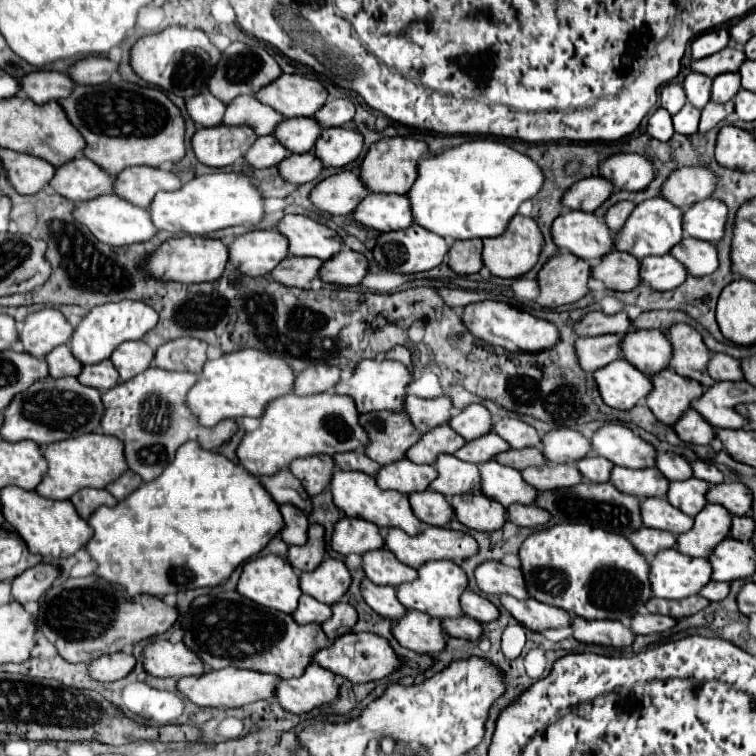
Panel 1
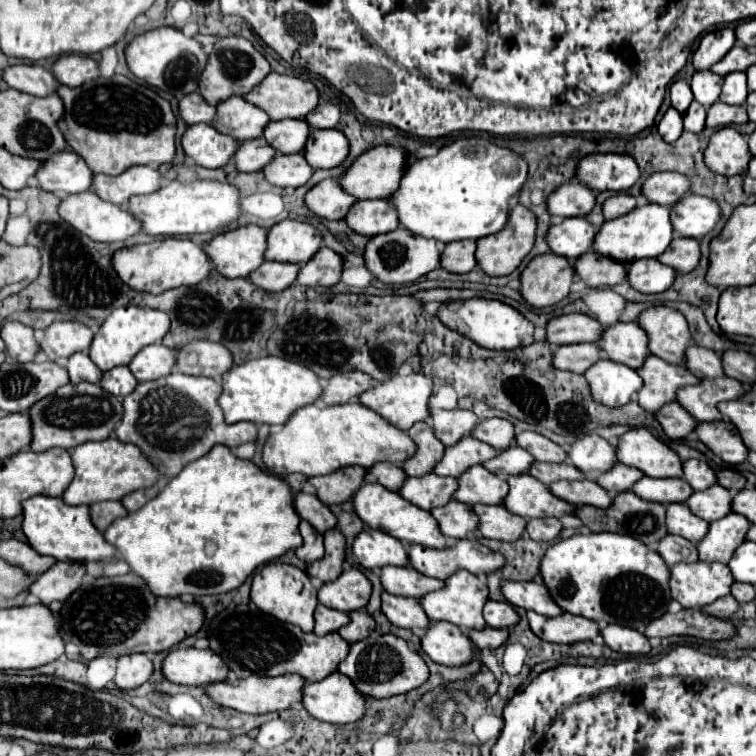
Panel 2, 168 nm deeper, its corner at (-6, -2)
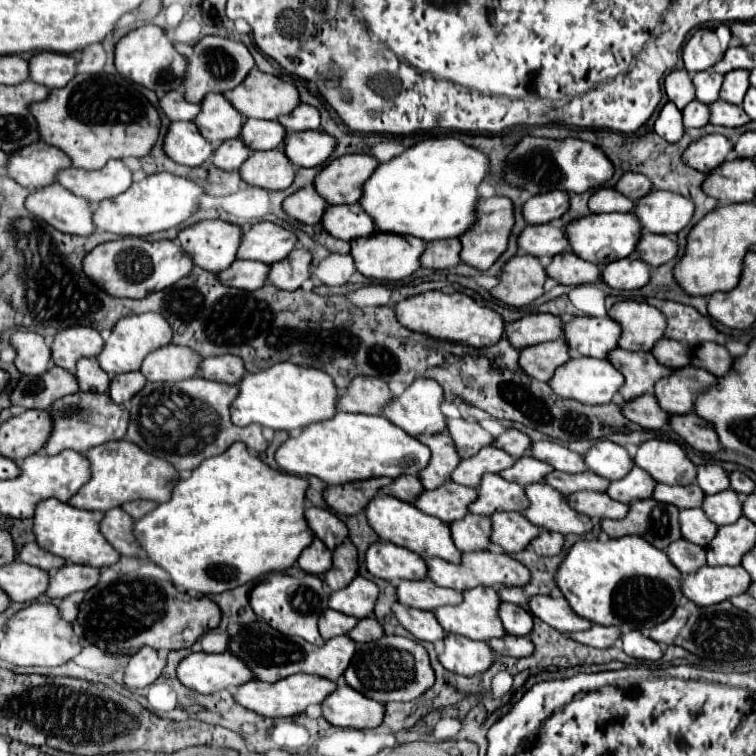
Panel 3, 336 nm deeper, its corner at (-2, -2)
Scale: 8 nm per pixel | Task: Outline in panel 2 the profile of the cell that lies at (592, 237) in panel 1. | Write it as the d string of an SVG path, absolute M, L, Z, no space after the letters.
M564 218L548 230L548 246L554 254L576 260L592 250L596 228L586 218Z

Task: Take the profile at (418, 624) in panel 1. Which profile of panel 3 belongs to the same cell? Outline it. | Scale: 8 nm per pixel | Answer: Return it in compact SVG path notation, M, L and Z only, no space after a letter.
M448 634L444 638L444 652L438 658L446 670L460 676L486 672L494 664L494 652L486 642L476 642L458 634Z

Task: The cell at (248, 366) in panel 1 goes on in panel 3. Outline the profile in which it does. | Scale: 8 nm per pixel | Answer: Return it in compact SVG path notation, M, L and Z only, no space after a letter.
M280 362L268 370L246 374L238 382L240 394L232 402L232 422L236 426L260 424L272 430L300 430L312 422L324 422L336 414L338 390L332 376L318 368L302 368L292 362Z

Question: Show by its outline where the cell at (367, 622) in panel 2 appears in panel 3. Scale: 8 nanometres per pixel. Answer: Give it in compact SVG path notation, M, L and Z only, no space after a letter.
M364 618L358 622L354 630L348 632L348 636L354 642L372 642L384 636L384 628L380 626L380 622L376 622L376 618Z

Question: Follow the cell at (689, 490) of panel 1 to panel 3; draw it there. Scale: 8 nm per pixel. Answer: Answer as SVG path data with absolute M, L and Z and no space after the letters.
M724 490L724 492L718 492L718 494L706 496L702 510L708 514L708 518L714 524L724 526L724 524L736 522L736 518L742 516L740 506L742 506L740 496L734 490Z

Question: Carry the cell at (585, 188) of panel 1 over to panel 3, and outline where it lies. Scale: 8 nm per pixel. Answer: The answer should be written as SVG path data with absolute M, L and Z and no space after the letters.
M552 190L526 200L522 206L522 216L528 224L546 224L554 218L560 218L568 206L568 194L562 190Z

